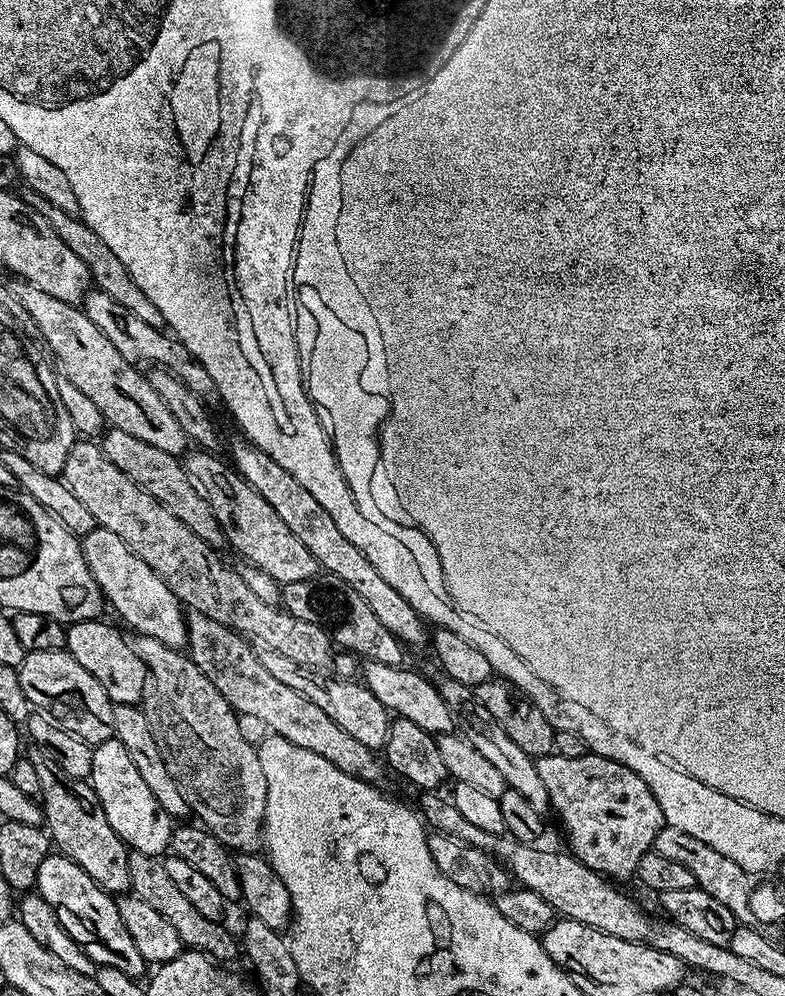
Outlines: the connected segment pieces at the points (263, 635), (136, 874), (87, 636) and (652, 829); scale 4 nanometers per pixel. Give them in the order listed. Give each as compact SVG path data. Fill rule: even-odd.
M88 438L77 439L70 454L66 454L62 479L86 505L86 510L94 514L97 525L118 534L118 538L174 590L185 609L214 618L214 622L222 622L222 626L234 630L245 640L286 654L286 658L304 668L324 670L320 668L331 662L334 645L323 628L314 622L302 622L302 618L294 618L277 605L260 601L250 586L242 582L239 571L220 561L216 553L219 551L213 545L198 538L190 526L182 526L158 498L139 488L105 454L99 443Z
M129 851L128 861L130 862L131 895L142 898L142 902L149 904L153 910L158 910L158 914L162 914L162 918L166 918L166 922L170 922L170 926L174 926L174 930L178 930L178 938L185 949L203 952L205 956L217 962L228 962L224 960L232 960L236 955L238 957L241 955L241 945L238 943L237 937L236 940L232 937L231 930L223 928L225 925L221 921L204 917L174 887L174 882L161 857Z
M103 619L80 620L67 625L68 642L66 651L106 690L113 704L140 704L150 684L148 667L136 653L135 647L112 624L103 624Z
M555 754L542 756L536 760L536 765L538 775L550 794L551 811L557 812L564 823L564 832L568 835L567 847L572 855L601 876L635 877L638 862L647 852L653 851L657 834L666 827L662 806L658 806L658 798L654 798L650 786L646 786L644 776L636 773L635 767L595 754L582 758L562 758Z

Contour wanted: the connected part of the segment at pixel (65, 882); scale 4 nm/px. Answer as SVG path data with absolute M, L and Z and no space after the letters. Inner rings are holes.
M50 854L38 866L38 878L35 891L39 892L50 906L54 906L54 914L58 914L58 922L80 944L80 949L101 968L114 966L114 970L122 970L122 974L143 977L146 961L142 954L138 954L138 946L134 946L134 938L130 938L130 930L122 922L122 914L118 914L116 900L109 893L103 892L69 856L63 854Z

